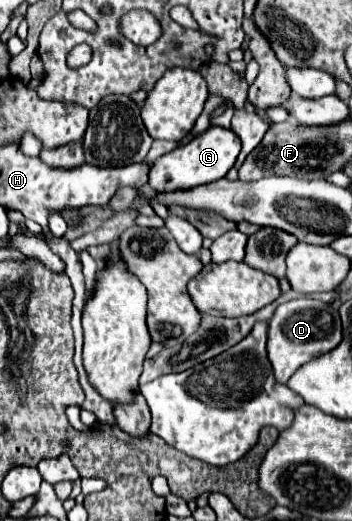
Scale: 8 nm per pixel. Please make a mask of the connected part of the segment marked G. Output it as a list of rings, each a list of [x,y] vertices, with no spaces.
[[[210,125],[188,145],[176,147],[174,151],[154,161],[154,169],[150,169],[150,187],[154,191],[174,191],[174,189],[190,189],[194,185],[218,181],[234,167],[238,153],[240,153],[238,135],[232,129]]]

